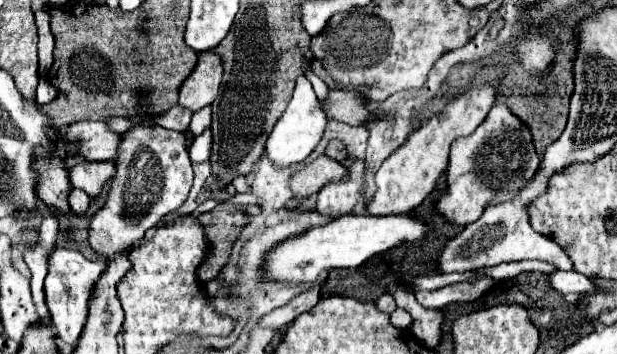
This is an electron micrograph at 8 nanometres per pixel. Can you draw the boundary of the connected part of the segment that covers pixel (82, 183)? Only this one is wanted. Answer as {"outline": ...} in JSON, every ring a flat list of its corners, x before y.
{"outline":[[81,161,75,167,69,169,71,185,77,189,83,189,89,197,97,197,107,181,111,181,115,175,115,163,89,163]]}

